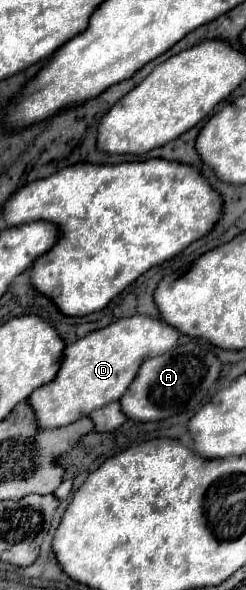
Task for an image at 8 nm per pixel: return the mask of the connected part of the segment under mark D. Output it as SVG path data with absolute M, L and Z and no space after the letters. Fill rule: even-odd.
M136 314L112 322L106 328L94 330L74 344L66 346L64 362L58 376L50 384L36 388L36 392L28 398L36 412L40 428L58 428L72 424L88 416L92 410L120 400L120 396L136 378L142 362L150 356L166 354L176 346L178 338L180 332L164 320Z

